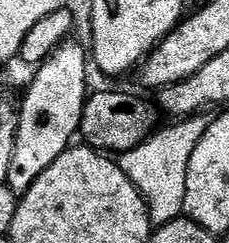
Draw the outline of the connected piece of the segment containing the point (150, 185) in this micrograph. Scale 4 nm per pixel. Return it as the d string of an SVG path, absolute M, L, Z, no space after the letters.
M206 113L192 114L189 118L167 124L171 126L165 127L164 130L156 129L144 142L118 155L117 161L121 172L125 172L125 176L129 176L137 192L141 192L149 216L156 227L169 224L183 214L189 156L193 156L193 148L197 148L201 136L205 136L210 123L211 118Z

